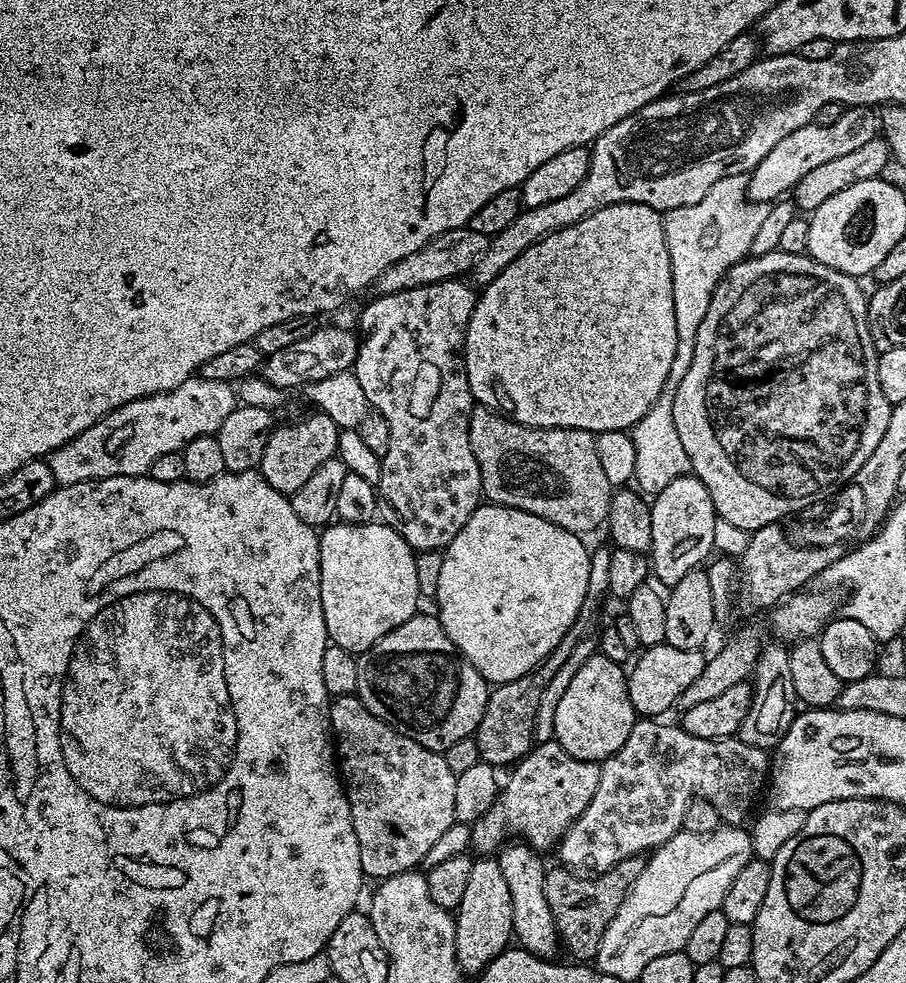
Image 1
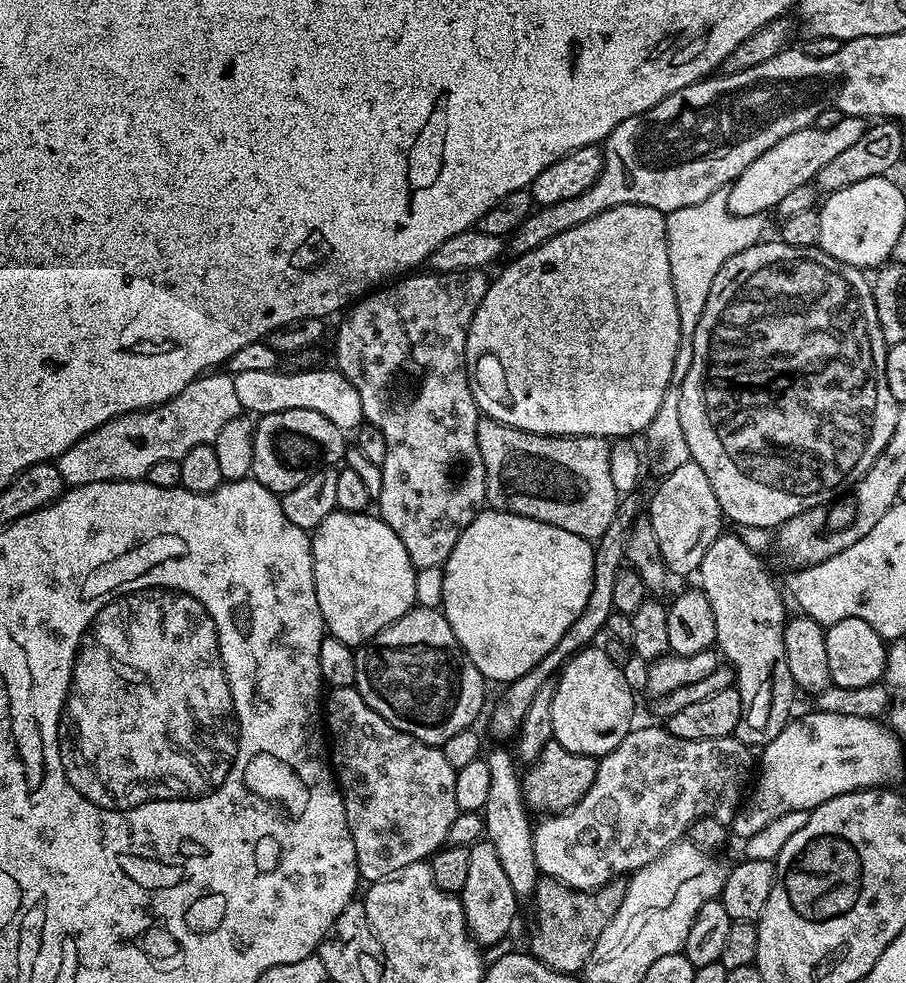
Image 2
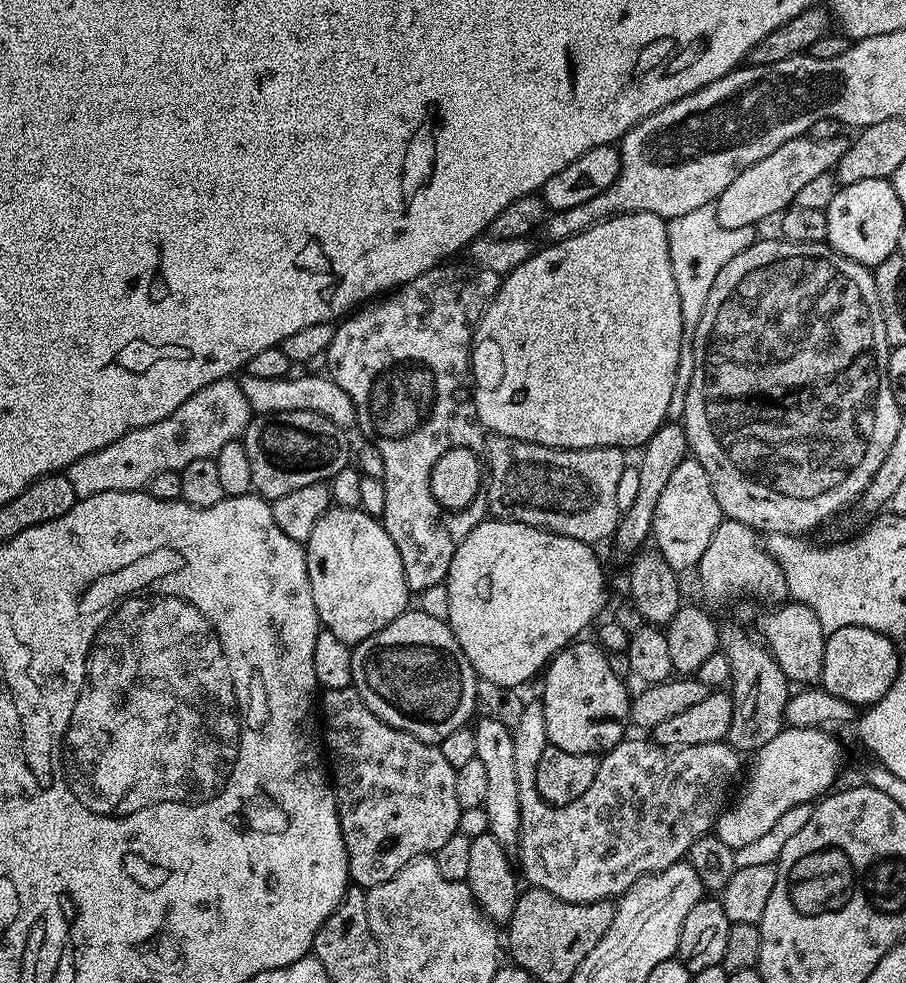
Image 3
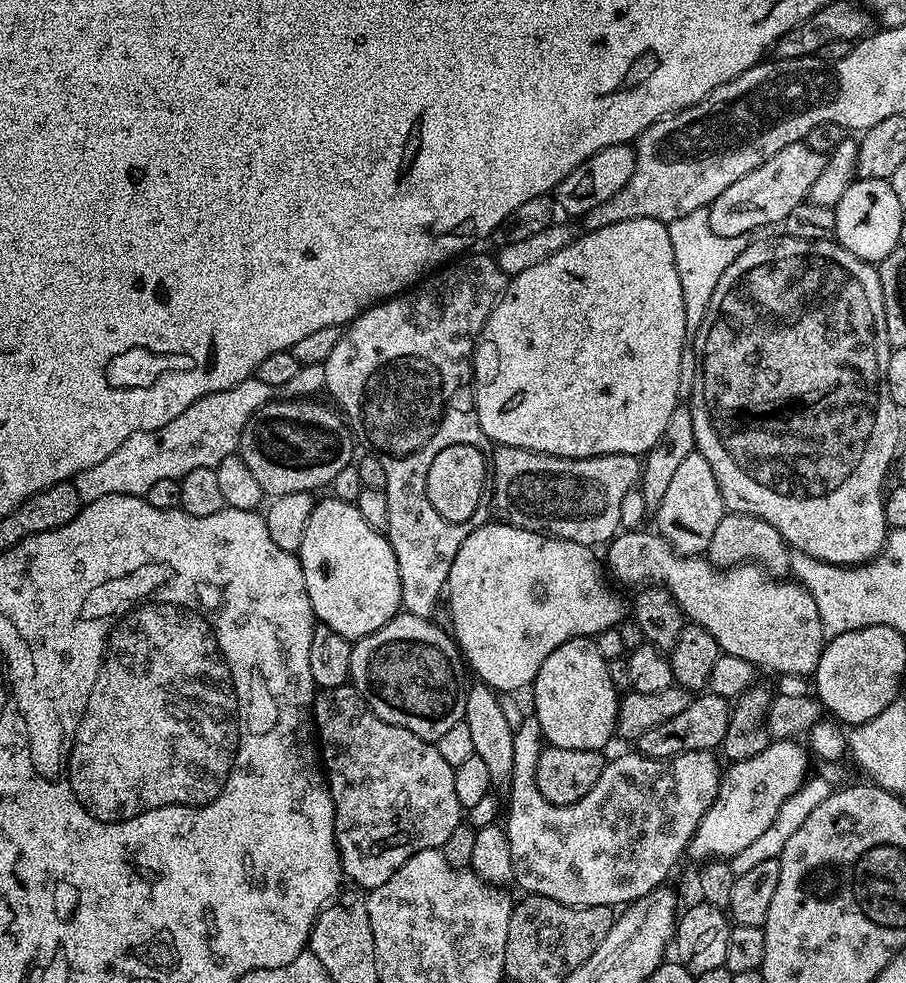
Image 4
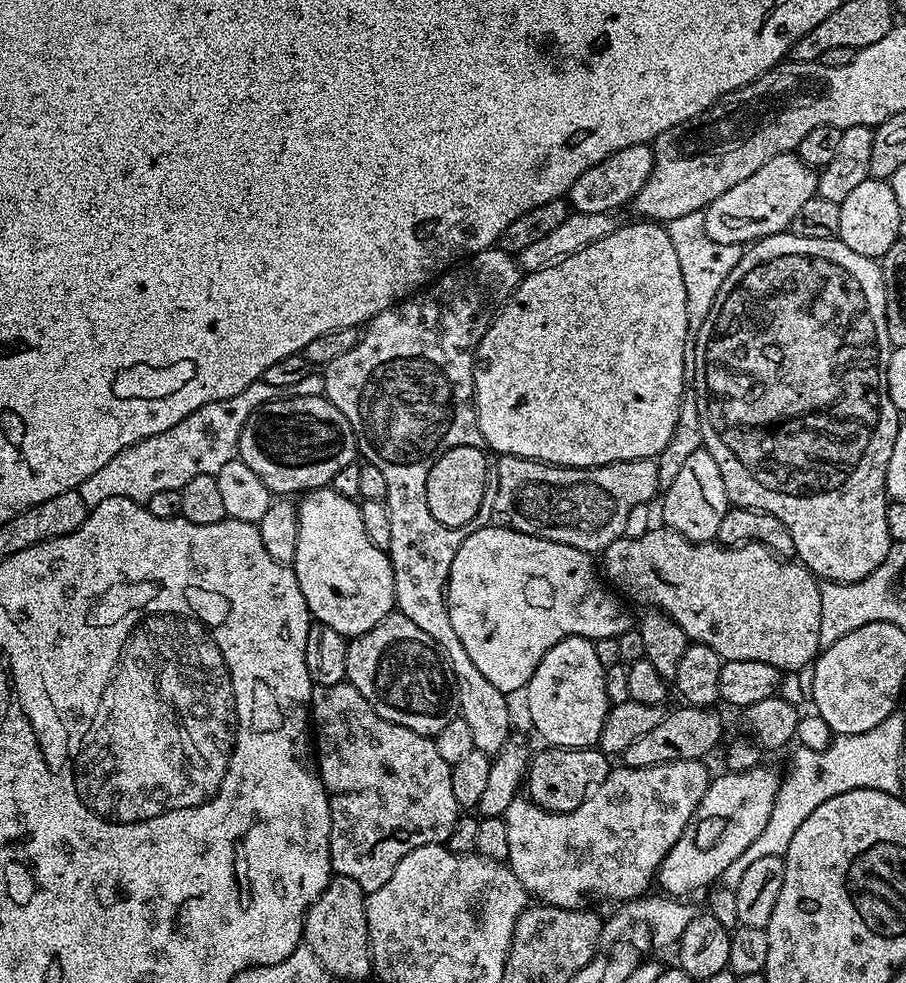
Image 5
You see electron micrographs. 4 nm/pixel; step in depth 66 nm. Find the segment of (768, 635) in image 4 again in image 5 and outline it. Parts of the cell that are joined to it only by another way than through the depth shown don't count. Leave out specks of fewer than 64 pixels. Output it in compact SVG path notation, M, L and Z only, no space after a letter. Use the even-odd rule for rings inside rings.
M652 526L641 537L619 536L604 548L603 575L621 597L665 612L688 635L689 641L710 646L710 650L720 655L721 661L770 662L770 666L785 673L807 669L815 661L821 651L822 598L821 581L812 575L810 568L795 559L781 558L766 544L695 544L673 528L659 527Z

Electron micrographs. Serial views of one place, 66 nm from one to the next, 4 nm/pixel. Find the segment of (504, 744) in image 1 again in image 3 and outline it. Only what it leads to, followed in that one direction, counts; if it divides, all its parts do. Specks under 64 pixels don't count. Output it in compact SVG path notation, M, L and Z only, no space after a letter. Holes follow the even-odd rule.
M666 422L653 434L648 443L639 449L640 460L636 464L639 475L638 494L632 507L622 513L618 526L611 541L612 556L616 560L627 561L641 546L651 537L652 523L654 522L654 510L658 510L658 498L662 498L662 490L670 479L670 474L689 455L688 439L683 423ZM616 540L616 541L615 541ZM641 543L641 544L640 544Z

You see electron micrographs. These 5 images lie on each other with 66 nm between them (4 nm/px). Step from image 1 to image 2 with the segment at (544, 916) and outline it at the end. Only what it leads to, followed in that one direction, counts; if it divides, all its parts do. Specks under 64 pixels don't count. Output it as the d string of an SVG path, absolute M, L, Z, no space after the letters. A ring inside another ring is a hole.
M496 746L492 753L486 756L490 766L490 791L486 797L486 806L482 809L484 817L484 830L486 839L498 850L498 858L502 861L502 870L506 870L506 879L509 880L510 886L514 886L514 894L517 898L531 897L532 891L536 888L538 879L538 869L534 862L534 844L532 842L533 821L528 821L530 817L529 809L524 803L524 793L522 789L522 772L518 767L518 760L507 747Z

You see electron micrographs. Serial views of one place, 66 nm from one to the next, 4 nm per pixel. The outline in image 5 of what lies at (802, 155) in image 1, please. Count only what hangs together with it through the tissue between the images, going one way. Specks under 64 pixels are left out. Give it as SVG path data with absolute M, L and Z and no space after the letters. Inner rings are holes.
M796 152L778 154L774 158L770 158L770 162L766 162L766 166L762 166L762 170L754 170L754 174L750 174L750 178L742 178L742 182L738 182L738 186L730 186L730 190L726 190L726 194L714 198L714 202L703 209L706 234L710 234L710 238L714 238L714 242L730 242L744 246L749 242L761 240L763 236L773 236L791 229L794 214L798 214L801 206L811 196L816 195L817 179L817 169L802 162L802 158Z

